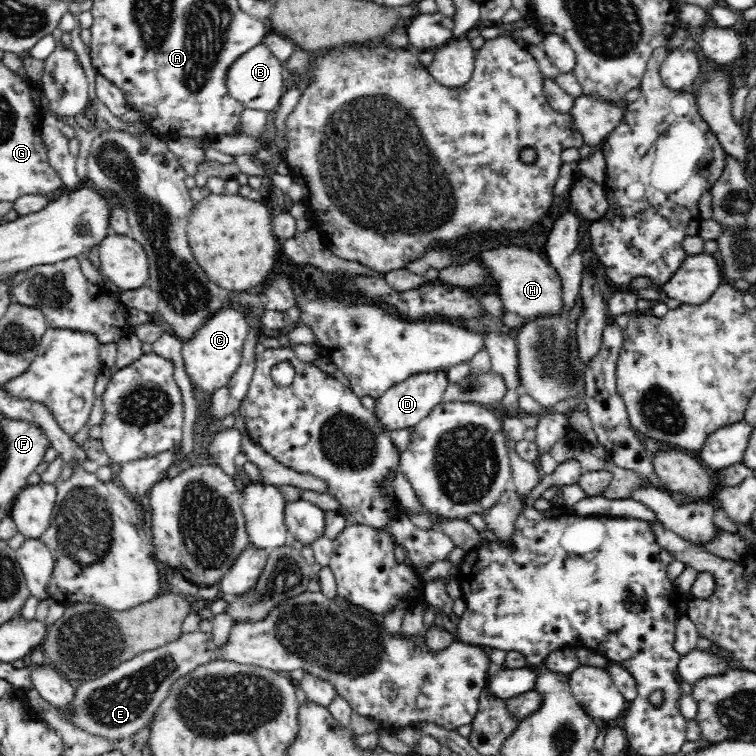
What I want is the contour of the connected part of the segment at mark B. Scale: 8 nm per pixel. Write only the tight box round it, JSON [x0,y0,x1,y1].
[226,42,286,112]

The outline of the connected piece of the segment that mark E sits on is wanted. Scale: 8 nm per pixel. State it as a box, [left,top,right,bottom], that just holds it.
[58,631,218,740]

